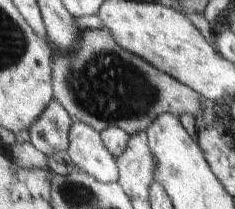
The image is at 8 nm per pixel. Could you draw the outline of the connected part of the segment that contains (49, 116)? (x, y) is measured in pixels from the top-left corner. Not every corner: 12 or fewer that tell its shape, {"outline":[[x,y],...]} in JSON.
{"outline":[[55,98],[30,139],[47,156],[68,151],[73,123]]}

